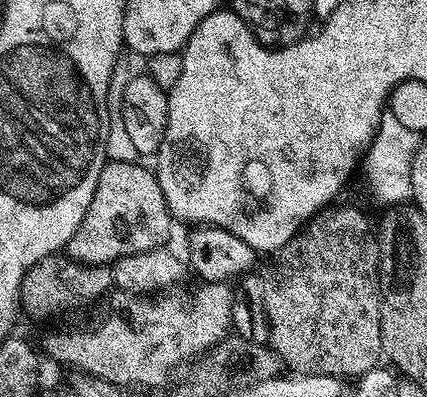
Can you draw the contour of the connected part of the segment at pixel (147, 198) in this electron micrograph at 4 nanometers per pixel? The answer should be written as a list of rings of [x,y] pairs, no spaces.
[[[107,162],[100,173],[100,181],[96,183],[96,193],[92,193],[92,205],[88,205],[88,213],[84,221],[76,229],[76,233],[66,242],[64,251],[78,263],[101,263],[109,265],[114,260],[140,253],[154,251],[158,247],[166,247],[170,239],[170,223],[172,216],[164,201],[164,193],[158,184],[157,174],[141,162],[111,163]]]

